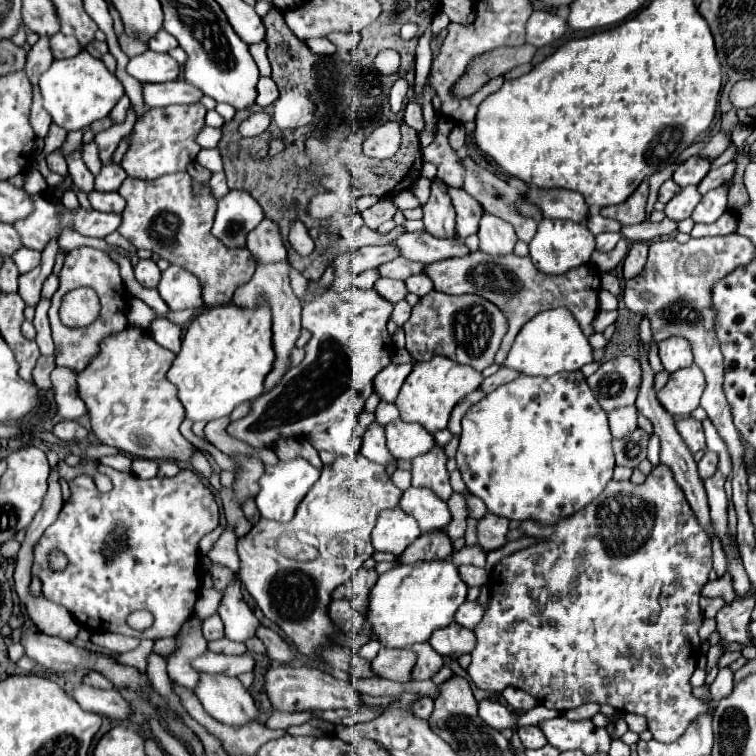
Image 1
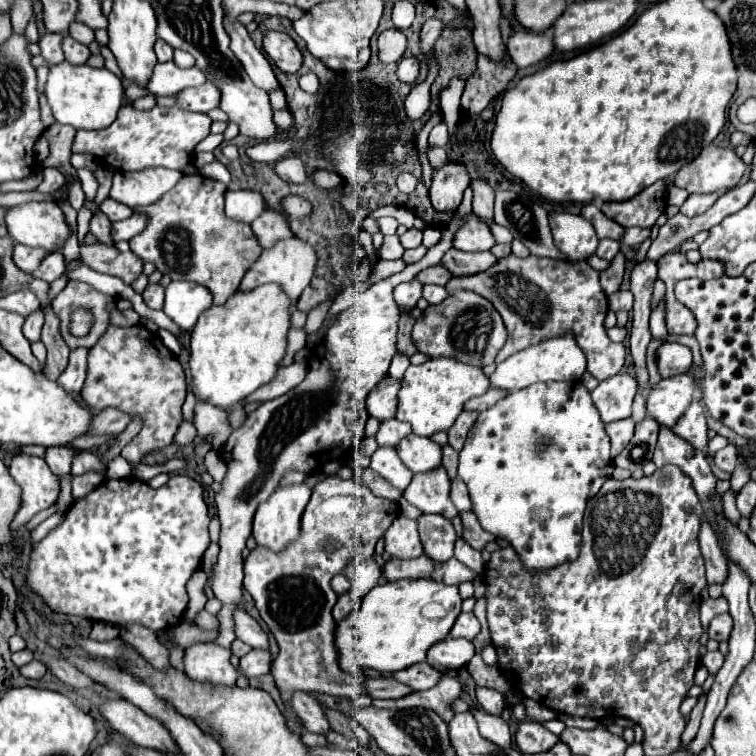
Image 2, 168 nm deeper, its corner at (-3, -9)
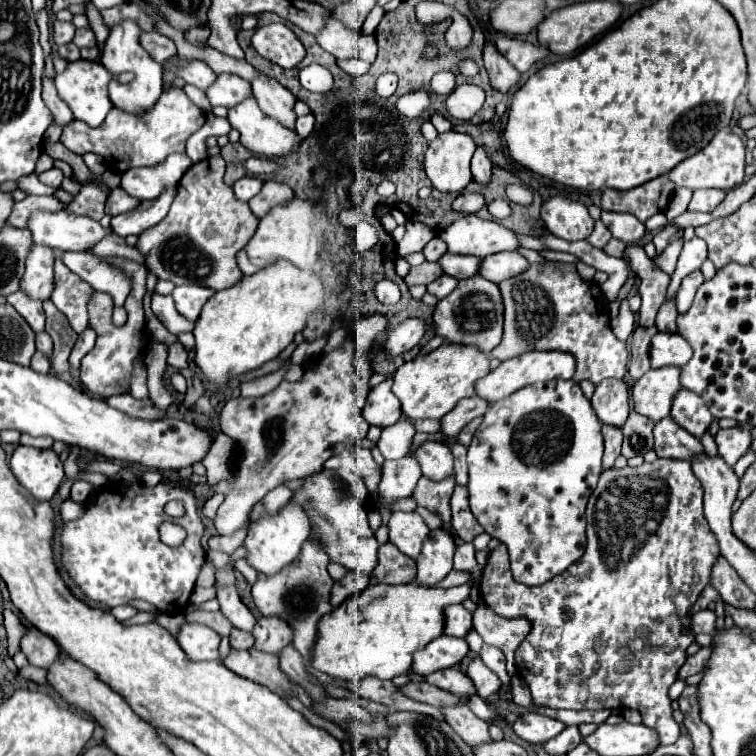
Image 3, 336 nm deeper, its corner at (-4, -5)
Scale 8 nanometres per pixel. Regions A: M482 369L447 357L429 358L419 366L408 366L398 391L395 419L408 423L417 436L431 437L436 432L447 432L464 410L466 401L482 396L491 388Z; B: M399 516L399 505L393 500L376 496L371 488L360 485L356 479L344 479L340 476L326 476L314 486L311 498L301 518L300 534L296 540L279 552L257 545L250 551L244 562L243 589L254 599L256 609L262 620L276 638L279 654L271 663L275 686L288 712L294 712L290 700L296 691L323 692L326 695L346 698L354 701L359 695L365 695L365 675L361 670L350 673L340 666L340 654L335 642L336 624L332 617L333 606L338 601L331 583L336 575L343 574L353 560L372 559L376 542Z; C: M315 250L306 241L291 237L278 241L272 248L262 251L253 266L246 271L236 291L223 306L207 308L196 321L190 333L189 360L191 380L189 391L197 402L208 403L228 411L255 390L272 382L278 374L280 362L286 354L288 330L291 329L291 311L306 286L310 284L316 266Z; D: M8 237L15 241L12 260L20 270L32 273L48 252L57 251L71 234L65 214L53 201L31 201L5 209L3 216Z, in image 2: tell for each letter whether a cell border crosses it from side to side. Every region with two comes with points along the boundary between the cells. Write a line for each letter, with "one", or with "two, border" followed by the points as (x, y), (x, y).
A: one
B: one
C: two, border (239, 291), (250, 291), (262, 283), (276, 283), (293, 304)
D: two, border (15, 243), (40, 247), (46, 253)

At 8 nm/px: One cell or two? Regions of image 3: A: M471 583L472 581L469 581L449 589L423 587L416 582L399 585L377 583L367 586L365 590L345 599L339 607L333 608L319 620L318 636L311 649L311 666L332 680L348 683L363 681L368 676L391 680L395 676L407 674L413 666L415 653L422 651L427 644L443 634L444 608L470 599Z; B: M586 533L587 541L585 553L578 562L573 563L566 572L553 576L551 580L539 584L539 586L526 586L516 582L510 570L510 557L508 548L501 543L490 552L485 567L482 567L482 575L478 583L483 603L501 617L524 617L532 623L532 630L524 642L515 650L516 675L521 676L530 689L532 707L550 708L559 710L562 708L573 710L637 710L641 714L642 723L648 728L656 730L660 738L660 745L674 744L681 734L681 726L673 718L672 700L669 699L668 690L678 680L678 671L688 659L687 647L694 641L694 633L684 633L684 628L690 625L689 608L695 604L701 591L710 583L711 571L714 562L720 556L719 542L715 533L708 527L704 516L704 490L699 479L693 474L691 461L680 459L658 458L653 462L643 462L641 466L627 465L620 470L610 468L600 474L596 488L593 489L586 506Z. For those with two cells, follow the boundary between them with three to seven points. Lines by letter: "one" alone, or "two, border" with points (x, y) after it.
A: one
B: one

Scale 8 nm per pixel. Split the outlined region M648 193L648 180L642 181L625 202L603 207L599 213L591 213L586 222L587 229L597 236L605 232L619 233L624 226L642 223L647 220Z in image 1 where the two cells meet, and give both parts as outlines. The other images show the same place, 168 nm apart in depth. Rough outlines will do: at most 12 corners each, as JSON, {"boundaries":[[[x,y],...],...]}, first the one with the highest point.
{"boundaries":[[[649,183],[623,203],[603,207],[602,217],[624,226],[647,220]],[[591,213],[586,227],[594,236],[622,232],[623,224],[615,219]]]}

